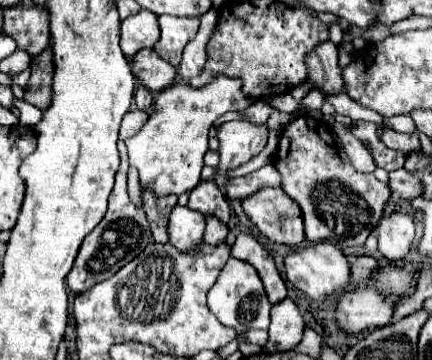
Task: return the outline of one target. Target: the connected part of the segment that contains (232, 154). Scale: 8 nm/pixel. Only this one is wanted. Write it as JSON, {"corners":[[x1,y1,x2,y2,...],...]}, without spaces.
{"corners":[[229,121,217,129,219,139,219,165,217,175,227,177,231,169,247,163,259,155,267,143,267,127,249,121]]}

